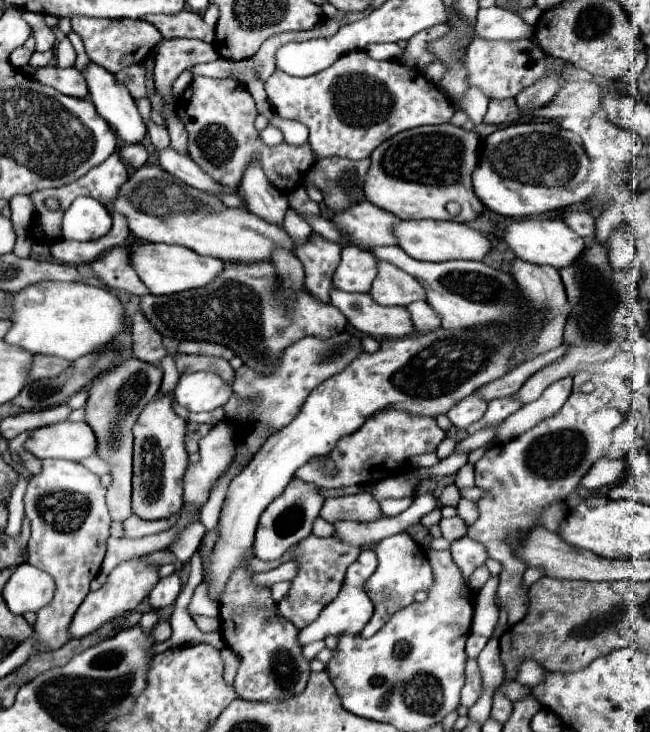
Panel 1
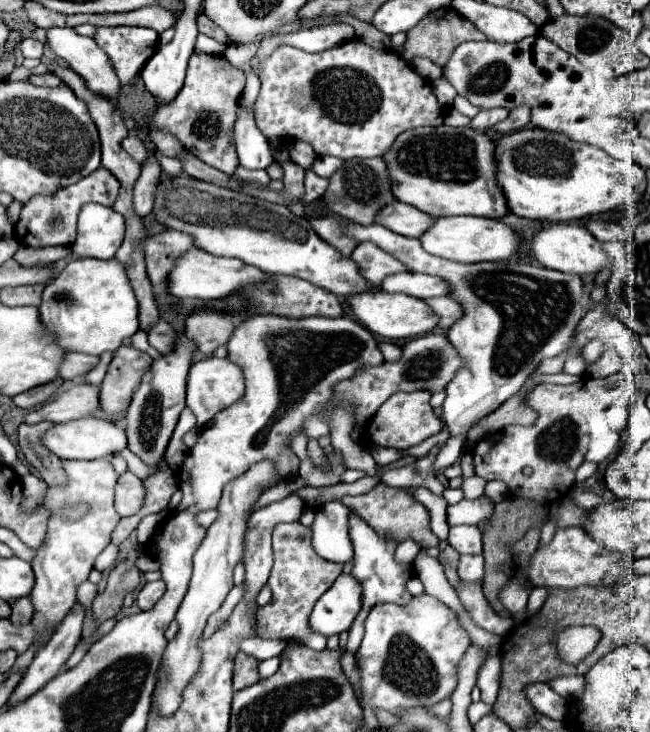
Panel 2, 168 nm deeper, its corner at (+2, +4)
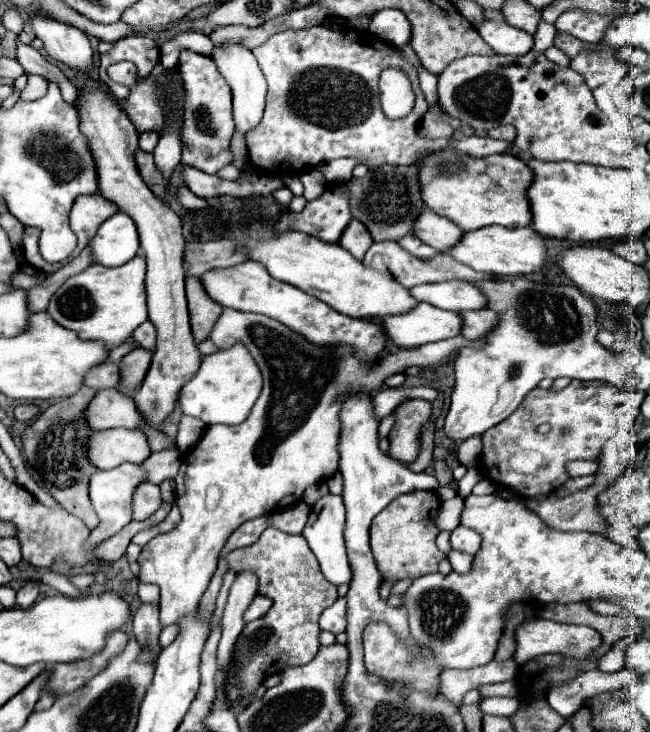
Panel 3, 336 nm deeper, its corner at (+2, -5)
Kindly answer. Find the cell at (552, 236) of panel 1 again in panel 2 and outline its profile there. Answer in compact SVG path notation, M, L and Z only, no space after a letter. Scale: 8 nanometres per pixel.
M553 224L543 228L541 232L537 232L533 236L533 246L531 246L535 258L551 270L559 270L559 272L567 272L567 274L579 274L579 276L587 276L587 274L597 274L605 268L611 266L611 258L609 254L603 250L603 244L581 224Z

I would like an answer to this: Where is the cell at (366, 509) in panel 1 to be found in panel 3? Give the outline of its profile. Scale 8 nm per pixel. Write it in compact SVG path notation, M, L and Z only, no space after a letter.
M411 491L393 499L371 523L371 549L383 579L417 579L427 573L435 573L439 561L445 557L437 545L435 511L439 497L433 491Z

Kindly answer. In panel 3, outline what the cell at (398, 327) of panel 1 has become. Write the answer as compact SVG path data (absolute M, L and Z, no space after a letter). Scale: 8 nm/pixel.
M419 303L407 313L381 317L381 327L397 347L413 349L425 343L457 337L461 331L461 317L459 313Z

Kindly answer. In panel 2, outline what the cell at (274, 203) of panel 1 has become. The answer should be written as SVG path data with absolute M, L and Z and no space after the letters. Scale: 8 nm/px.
M243 98L239 100L233 136L235 136L235 146L237 146L241 166L245 166L249 170L257 170L257 168L265 170L275 162L269 142L257 128L253 112L243 104Z

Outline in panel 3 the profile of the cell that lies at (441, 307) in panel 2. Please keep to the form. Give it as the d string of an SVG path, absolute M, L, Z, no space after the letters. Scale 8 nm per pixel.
M477 309L477 311L463 311L461 313L463 327L461 327L461 337L465 339L481 339L485 337L493 325L497 323L495 311L489 309Z

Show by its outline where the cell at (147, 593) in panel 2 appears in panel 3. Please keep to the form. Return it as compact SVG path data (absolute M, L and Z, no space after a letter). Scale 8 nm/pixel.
M141 603L133 615L133 635L141 645L149 645L151 651L141 655L143 661L155 661L161 647L159 645L159 605L157 603Z

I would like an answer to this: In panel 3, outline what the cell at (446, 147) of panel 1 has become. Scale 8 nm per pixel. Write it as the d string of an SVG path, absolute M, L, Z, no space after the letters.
M445 147L441 151L421 155L415 167L425 207L451 219L463 231L481 229L487 225L525 227L531 223L525 191L533 179L533 173L515 155L501 153L485 159L473 159L469 155L457 155L457 151L449 151L449 147Z

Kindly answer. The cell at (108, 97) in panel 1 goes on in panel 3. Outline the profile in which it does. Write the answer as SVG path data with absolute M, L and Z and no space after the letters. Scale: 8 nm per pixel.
M29 15L29 21L53 61L59 61L81 73L91 69L93 47L83 31L41 15Z

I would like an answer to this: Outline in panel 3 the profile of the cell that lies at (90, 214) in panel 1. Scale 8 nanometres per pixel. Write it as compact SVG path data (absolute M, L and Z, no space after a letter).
M119 211L109 217L97 229L97 235L89 243L93 263L105 267L117 267L139 253L139 235L135 221Z

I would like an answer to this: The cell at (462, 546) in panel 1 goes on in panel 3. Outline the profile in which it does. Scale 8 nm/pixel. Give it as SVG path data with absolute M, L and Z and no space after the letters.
M459 525L451 533L451 547L457 549L457 551L463 551L463 553L469 553L469 555L477 555L479 545L481 545L481 537L473 529L467 529L467 527Z

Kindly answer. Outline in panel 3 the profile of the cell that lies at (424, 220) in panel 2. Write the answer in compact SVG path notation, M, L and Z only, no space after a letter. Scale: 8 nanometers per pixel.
M425 209L417 217L417 223L413 225L411 235L417 235L417 239L421 239L423 243L429 243L437 251L447 251L461 239L463 231L453 221Z

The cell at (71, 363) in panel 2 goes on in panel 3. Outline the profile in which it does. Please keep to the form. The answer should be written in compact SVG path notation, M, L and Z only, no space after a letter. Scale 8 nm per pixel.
M99 363L85 373L83 385L93 389L113 389L119 385L119 367L115 363Z

